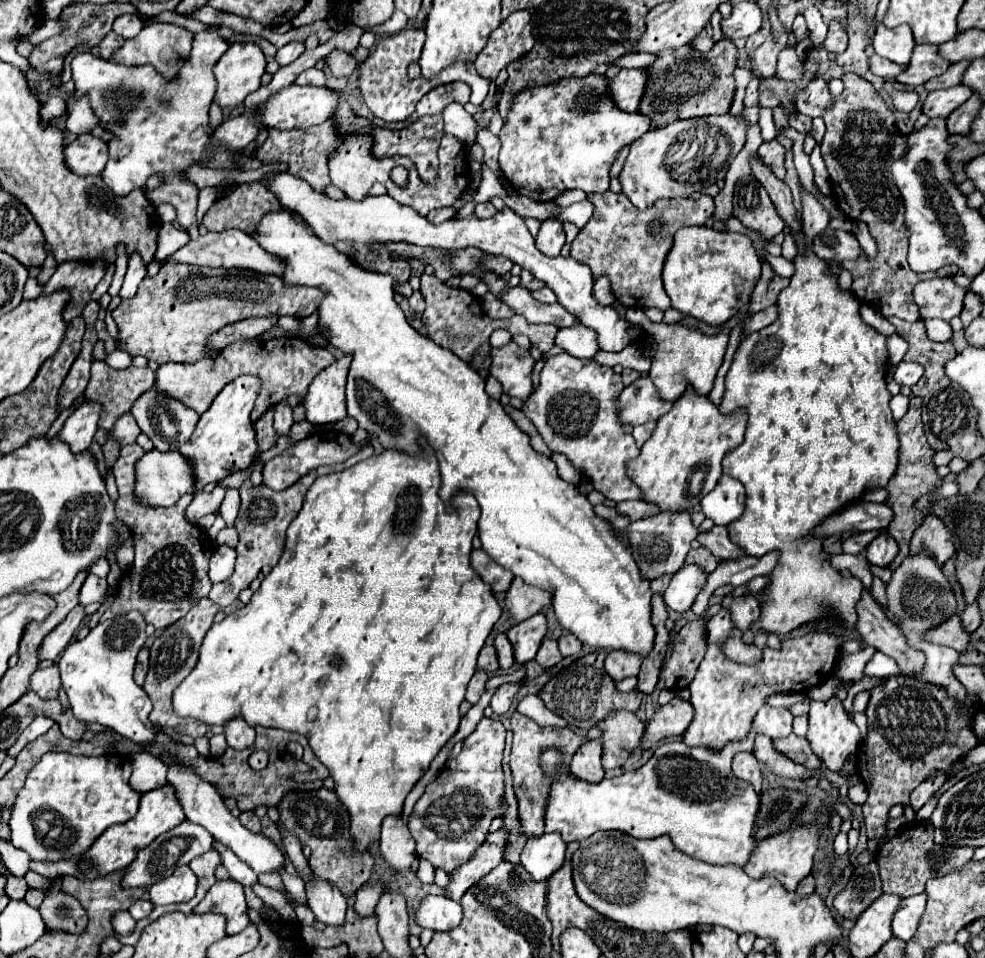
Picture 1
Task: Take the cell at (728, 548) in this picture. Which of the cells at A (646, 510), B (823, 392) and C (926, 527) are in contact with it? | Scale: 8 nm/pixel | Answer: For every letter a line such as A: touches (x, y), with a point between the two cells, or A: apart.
A: apart
B: touches (734, 541)
C: apart

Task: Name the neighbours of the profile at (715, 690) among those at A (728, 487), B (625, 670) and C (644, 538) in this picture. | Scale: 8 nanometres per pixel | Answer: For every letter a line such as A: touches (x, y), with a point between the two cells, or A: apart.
A: apart
B: apart
C: apart

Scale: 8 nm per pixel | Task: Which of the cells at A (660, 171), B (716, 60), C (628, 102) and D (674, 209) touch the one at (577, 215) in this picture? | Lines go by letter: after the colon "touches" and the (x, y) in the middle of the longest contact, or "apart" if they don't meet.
A: apart
B: apart
C: apart
D: touches (592, 213)

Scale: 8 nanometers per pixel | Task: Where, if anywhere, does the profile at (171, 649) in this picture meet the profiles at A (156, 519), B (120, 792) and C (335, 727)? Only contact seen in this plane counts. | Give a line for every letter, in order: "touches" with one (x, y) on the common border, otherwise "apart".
A: touches (186, 613)
B: apart
C: touches (187, 674)

